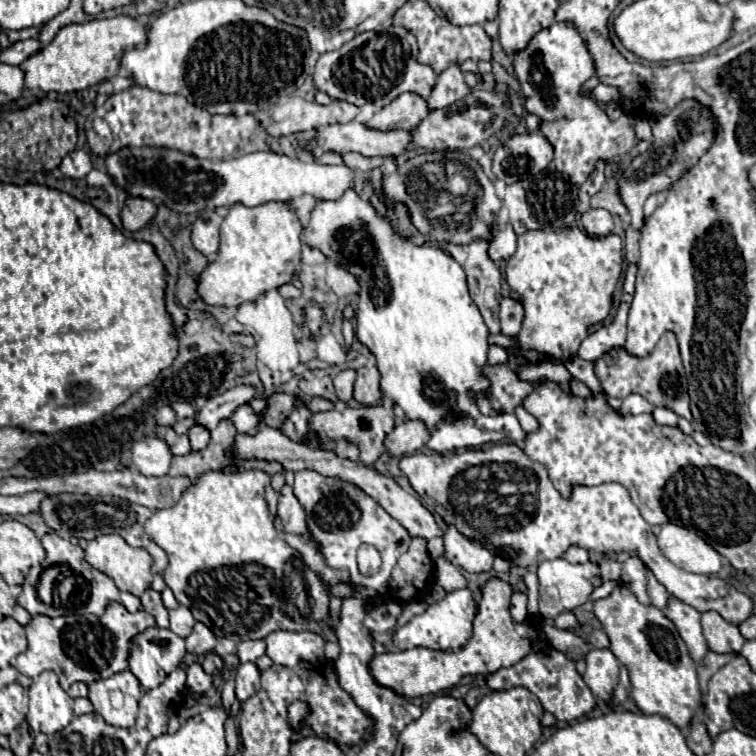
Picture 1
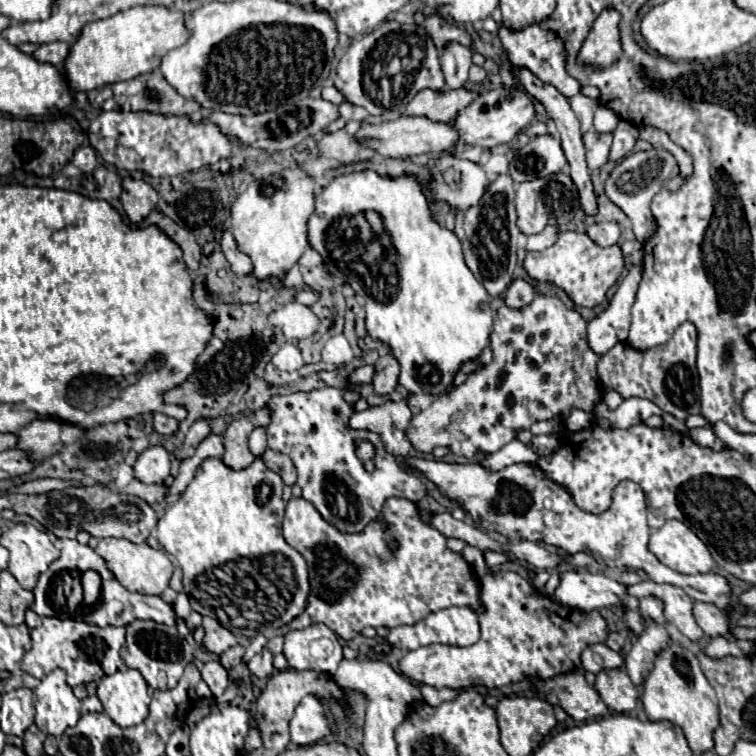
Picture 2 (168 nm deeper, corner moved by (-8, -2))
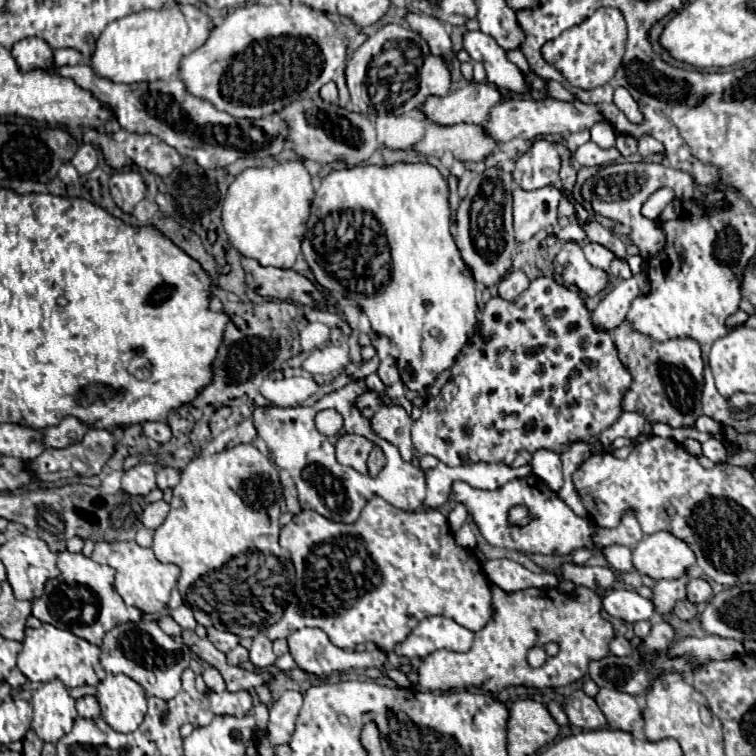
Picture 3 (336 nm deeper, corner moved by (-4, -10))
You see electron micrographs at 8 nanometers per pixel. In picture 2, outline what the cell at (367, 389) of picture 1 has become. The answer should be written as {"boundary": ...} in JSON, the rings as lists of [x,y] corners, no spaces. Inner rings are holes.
{"boundary":[[[392,354],[380,356],[380,360],[376,362],[376,374],[372,380],[374,392],[380,396],[390,394],[398,386],[398,372],[400,372],[400,366],[396,358],[392,358]]]}

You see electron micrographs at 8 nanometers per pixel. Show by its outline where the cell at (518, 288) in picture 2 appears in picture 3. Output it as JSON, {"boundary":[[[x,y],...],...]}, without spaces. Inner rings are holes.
{"boundary":[[[512,270],[498,284],[498,292],[500,292],[500,298],[504,298],[506,302],[514,302],[524,290],[528,290],[528,286],[530,286],[530,280],[526,278],[526,274],[520,270]]]}

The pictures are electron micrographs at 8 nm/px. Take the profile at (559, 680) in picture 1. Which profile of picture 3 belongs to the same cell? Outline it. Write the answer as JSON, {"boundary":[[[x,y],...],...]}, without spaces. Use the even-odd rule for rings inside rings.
{"boundary":[[[574,690],[572,694],[566,696],[564,712],[566,712],[570,724],[574,724],[582,730],[596,730],[596,728],[606,726],[606,718],[600,712],[598,704],[594,702],[594,698],[586,696],[582,690]]]}

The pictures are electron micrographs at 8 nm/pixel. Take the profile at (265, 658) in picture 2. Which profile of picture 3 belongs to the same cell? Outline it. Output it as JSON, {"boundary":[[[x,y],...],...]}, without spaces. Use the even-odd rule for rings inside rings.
{"boundary":[[[258,634],[254,638],[254,644],[250,648],[250,662],[256,670],[266,670],[268,666],[272,666],[276,660],[274,652],[272,652],[272,642],[268,642],[268,638],[264,634]]]}

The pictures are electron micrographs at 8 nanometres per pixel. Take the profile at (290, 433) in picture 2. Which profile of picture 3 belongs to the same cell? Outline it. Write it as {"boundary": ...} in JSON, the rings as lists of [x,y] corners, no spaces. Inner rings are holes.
{"boundary":[[[364,380],[360,382],[350,382],[348,386],[334,390],[320,398],[314,406],[294,406],[294,408],[280,408],[280,406],[264,406],[256,408],[252,414],[254,426],[258,436],[266,442],[270,460],[280,468],[290,474],[298,488],[298,502],[302,508],[316,510],[324,518],[332,522],[342,522],[342,524],[354,524],[366,506],[374,496],[386,498],[392,506],[404,508],[404,510],[418,510],[424,504],[426,498],[426,476],[420,468],[416,468],[410,462],[404,462],[400,458],[400,452],[396,446],[390,442],[376,438],[372,434],[368,420],[362,418],[360,410],[354,408],[356,396],[366,392],[368,388],[364,386]],[[324,408],[336,408],[344,416],[344,426],[336,436],[324,436],[318,432],[314,424],[314,416],[324,410]],[[354,432],[364,438],[368,438],[372,444],[380,446],[384,456],[386,456],[386,466],[376,474],[376,476],[362,476],[356,470],[338,464],[336,454],[334,454],[334,444],[336,440],[346,434]]]}

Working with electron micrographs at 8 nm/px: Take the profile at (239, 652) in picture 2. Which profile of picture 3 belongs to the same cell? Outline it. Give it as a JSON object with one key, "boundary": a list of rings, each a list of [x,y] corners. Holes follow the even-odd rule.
{"boundary":[[[238,644],[234,650],[230,650],[226,654],[226,658],[228,658],[230,666],[244,666],[244,664],[248,664],[248,650]]]}

